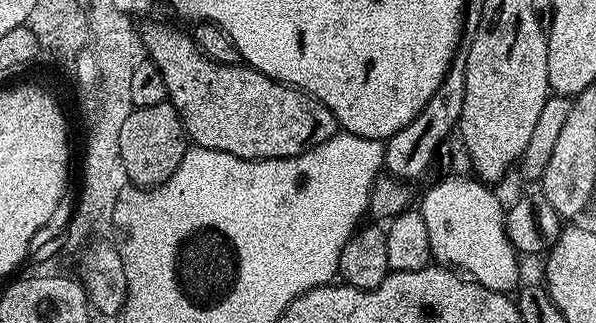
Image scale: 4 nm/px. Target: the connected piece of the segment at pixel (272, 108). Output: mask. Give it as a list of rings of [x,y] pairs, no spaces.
[[[149,24],[140,33],[140,38],[145,44],[148,59],[152,60],[155,66],[159,66],[159,74],[163,74],[163,82],[167,82],[168,103],[172,104],[179,114],[186,137],[196,147],[223,150],[244,160],[274,160],[303,154],[327,142],[327,138],[339,131],[332,110],[323,106],[323,102],[319,102],[308,92],[280,84],[244,63],[216,64],[199,51],[197,43],[188,31],[176,32],[175,29],[164,28],[161,24]]]

